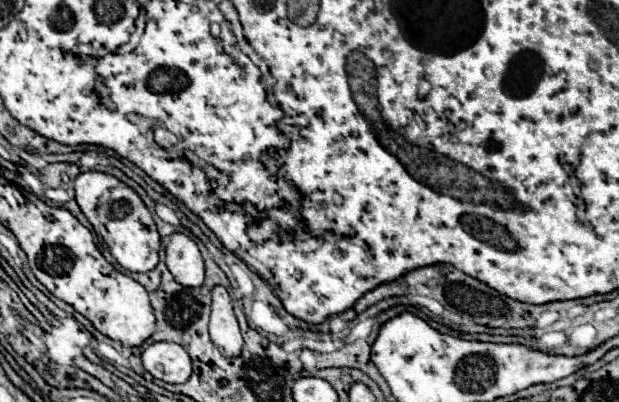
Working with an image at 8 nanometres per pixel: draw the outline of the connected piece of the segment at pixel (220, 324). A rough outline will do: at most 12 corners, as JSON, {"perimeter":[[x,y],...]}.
{"perimeter":[[224,286],[212,290],[210,338],[236,356],[242,334]]}

